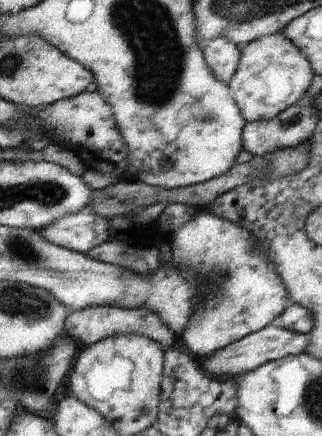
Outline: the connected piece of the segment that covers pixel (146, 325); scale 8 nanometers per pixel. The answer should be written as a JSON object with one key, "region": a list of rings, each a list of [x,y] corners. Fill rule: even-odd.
{"region":[[[90,306],[71,311],[66,316],[64,329],[66,336],[74,339],[74,341],[80,341],[80,343],[84,343],[87,346],[119,333],[133,333],[149,337],[152,341],[160,343],[167,350],[172,347],[176,338],[170,329],[168,329],[168,326],[158,317],[158,314],[151,312],[148,308],[124,309],[116,306]]]}

